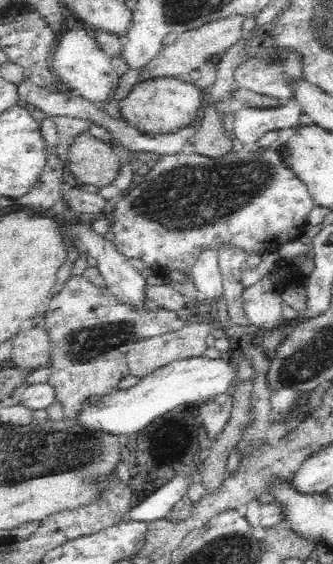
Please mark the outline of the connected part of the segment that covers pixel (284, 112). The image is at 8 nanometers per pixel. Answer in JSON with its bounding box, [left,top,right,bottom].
[233,98,303,145]

